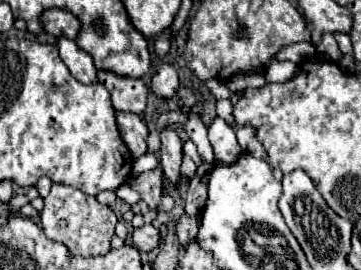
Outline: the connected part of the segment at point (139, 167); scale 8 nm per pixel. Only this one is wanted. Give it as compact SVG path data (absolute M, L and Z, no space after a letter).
M141 155L139 159L135 159L135 165L133 165L133 171L135 171L135 175L139 175L139 173L145 173L145 171L151 171L151 169L155 169L159 165L159 161L157 161L157 157L155 155Z

